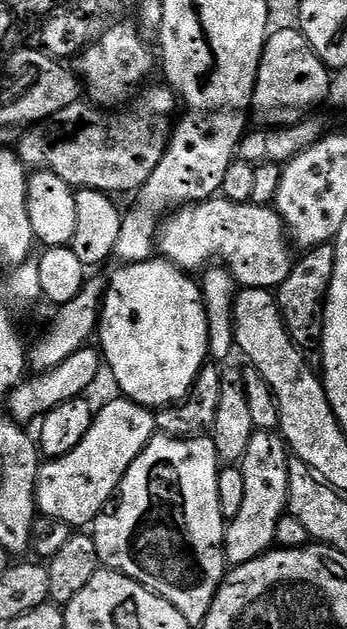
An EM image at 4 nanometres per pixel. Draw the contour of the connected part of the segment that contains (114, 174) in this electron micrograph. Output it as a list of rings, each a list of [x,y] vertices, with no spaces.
[[[163,82],[153,85],[152,88],[146,88],[144,87],[134,97],[136,100],[132,108],[124,107],[122,110],[107,111],[90,102],[65,106],[59,113],[53,114],[43,123],[24,133],[17,144],[20,160],[28,169],[46,169],[57,174],[57,178],[65,178],[67,185],[76,190],[92,188],[108,194],[138,193],[139,189],[145,186],[145,182],[149,182],[149,174],[157,170],[157,162],[161,162],[165,154],[167,143],[171,141],[171,129],[177,120],[177,97],[174,90]]]

